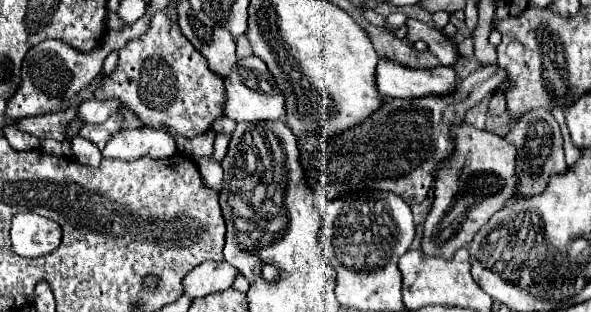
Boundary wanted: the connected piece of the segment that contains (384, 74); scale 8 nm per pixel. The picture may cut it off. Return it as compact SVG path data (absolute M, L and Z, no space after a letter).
M380 58L376 66L376 86L384 98L420 98L430 94L450 94L458 84L456 72L450 66L418 70Z

